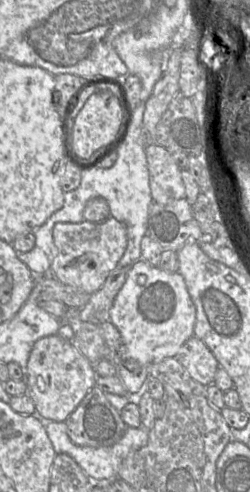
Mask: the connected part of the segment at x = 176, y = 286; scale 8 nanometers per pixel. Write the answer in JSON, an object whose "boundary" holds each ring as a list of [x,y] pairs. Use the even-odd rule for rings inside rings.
{"boundary":[[[139,259],[130,267],[126,281],[114,299],[109,321],[122,337],[122,346],[116,351],[120,357],[117,375],[127,394],[137,394],[146,389],[149,366],[165,358],[174,358],[186,341],[194,336],[196,307],[179,272],[167,273]],[[139,275],[147,277],[142,286],[137,282]]]}

